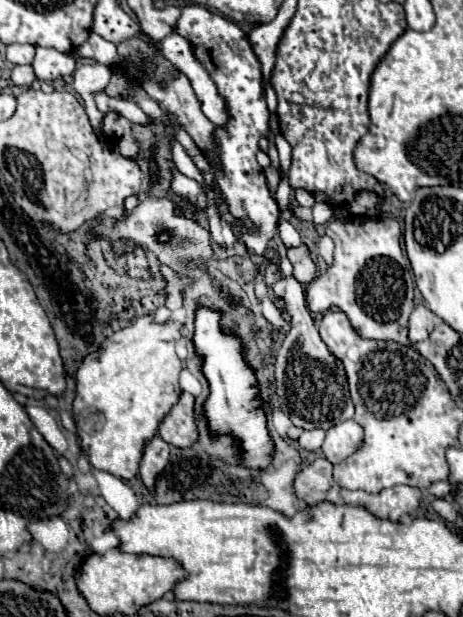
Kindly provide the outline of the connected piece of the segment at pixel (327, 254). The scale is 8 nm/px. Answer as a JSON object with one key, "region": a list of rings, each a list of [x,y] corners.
{"region":[[[323,236],[319,242],[319,256],[325,260],[327,266],[333,264],[333,240],[329,236]]]}

